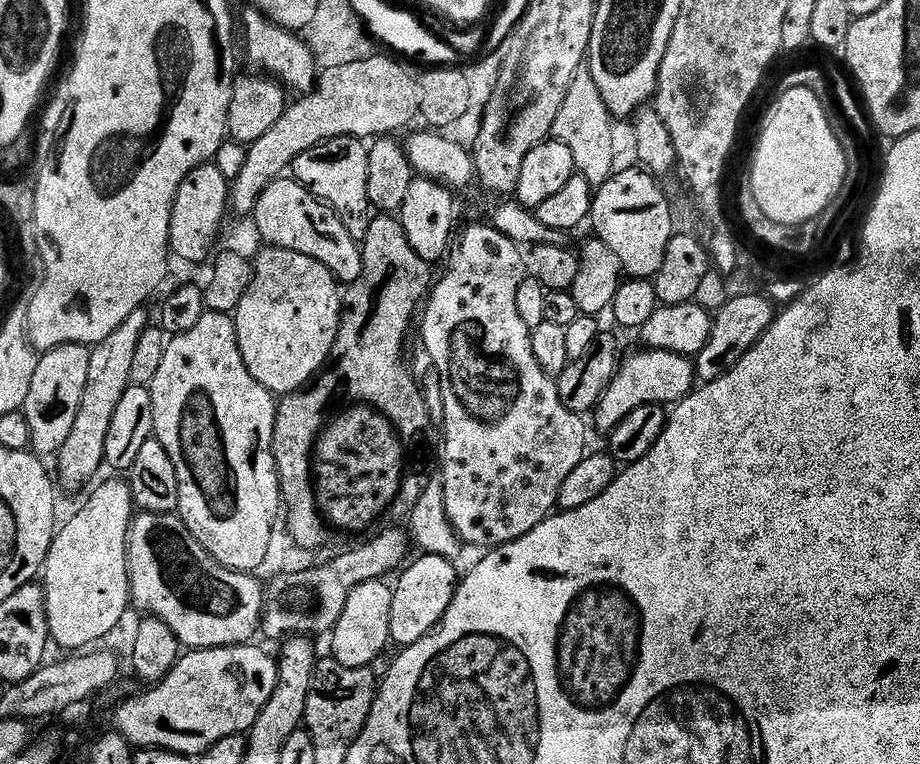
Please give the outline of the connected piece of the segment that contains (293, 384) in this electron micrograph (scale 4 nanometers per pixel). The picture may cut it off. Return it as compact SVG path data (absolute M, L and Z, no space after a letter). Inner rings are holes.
M272 248L272 264L257 263L234 319L246 370L267 392L299 392L328 363L340 329L342 288L322 262L294 250Z

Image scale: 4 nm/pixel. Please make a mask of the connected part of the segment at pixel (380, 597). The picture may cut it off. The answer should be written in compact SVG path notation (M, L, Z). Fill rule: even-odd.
M384 580L361 582L350 590L346 606L337 618L330 633L332 639L331 655L342 666L367 668L375 665L375 660L390 644L390 606L392 605L392 588Z

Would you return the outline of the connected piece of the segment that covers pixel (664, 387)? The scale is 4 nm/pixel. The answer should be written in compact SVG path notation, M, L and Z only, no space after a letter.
M657 348L643 351L623 357L620 367L616 370L616 377L612 379L604 397L596 405L594 428L597 433L611 433L636 407L643 404L675 406L694 391L694 385L697 383L696 369L689 357Z

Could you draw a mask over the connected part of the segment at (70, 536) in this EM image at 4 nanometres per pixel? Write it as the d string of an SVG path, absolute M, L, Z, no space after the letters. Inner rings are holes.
M127 479L108 480L52 538L42 569L48 634L53 645L84 650L96 646L124 620L130 609L128 528L134 519ZM87 644L92 644L88 645Z

